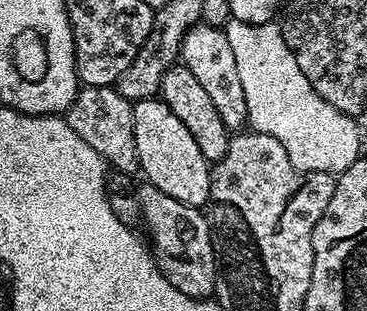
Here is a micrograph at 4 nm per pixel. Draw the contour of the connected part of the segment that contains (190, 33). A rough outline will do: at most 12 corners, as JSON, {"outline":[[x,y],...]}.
{"outline":[[192,25],[181,64],[228,131],[248,124],[245,87],[222,28]]}

